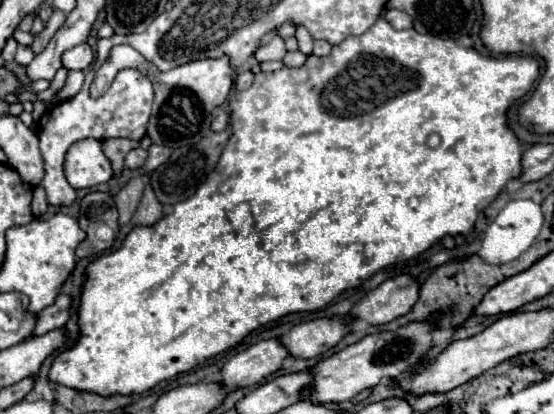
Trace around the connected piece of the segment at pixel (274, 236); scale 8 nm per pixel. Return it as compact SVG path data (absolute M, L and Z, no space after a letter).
M382 16L380 20L368 30L364 32L362 36L350 36L346 38L344 42L336 44L332 48L332 52L328 56L314 56L310 54L306 58L306 62L300 66L300 68L280 68L276 72L260 72L254 76L254 82L248 90L242 90L242 92L232 92L232 98L228 100L228 106L232 108L232 134L230 134L230 140L228 144L224 146L222 150L222 156L216 164L216 168L212 170L212 174L206 178L206 182L196 190L194 196L190 196L188 200L184 202L178 202L174 206L174 210L170 214L166 214L164 218L160 218L154 226L136 226L132 228L132 232L124 238L122 246L114 252L108 252L108 254L102 254L98 256L96 260L92 260L86 268L86 282L82 286L82 294L80 294L80 306L78 306L78 330L80 330L80 338L76 340L74 346L70 346L68 350L60 352L54 362L52 362L52 368L48 372L48 378L56 384L62 384L66 388L72 388L72 390L78 390L78 392L94 392L98 396L112 396L112 394L142 394L150 388L154 388L158 382L164 382L164 380L170 380L182 372L188 372L192 370L196 364L228 350L228 348L234 348L242 338L246 338L252 330L272 322L272 320L278 320L286 314L292 314L292 312L310 312L310 310L318 310L322 306L326 306L330 300L334 300L340 292L348 290L348 288L354 288L358 286L360 282L364 282L366 278L370 278L374 272L390 266L390 264L396 264L396 262L406 262L418 254L422 254L424 250L428 250L434 242L438 242L440 238L444 238L446 234L468 234L472 228L474 228L474 222L478 218L478 214L498 196L498 192L506 186L508 180L512 178L518 178L520 176L520 154L522 154L522 144L516 140L516 136L508 130L506 126L506 110L510 108L510 104L518 98L522 98L534 84L534 80L538 78L538 62L534 58L528 58L528 56L504 56L504 58L492 58L492 56L480 56L474 48L462 48L458 46L454 40L442 40L438 36L424 36L424 34L418 34L414 28L410 30L394 30Z

